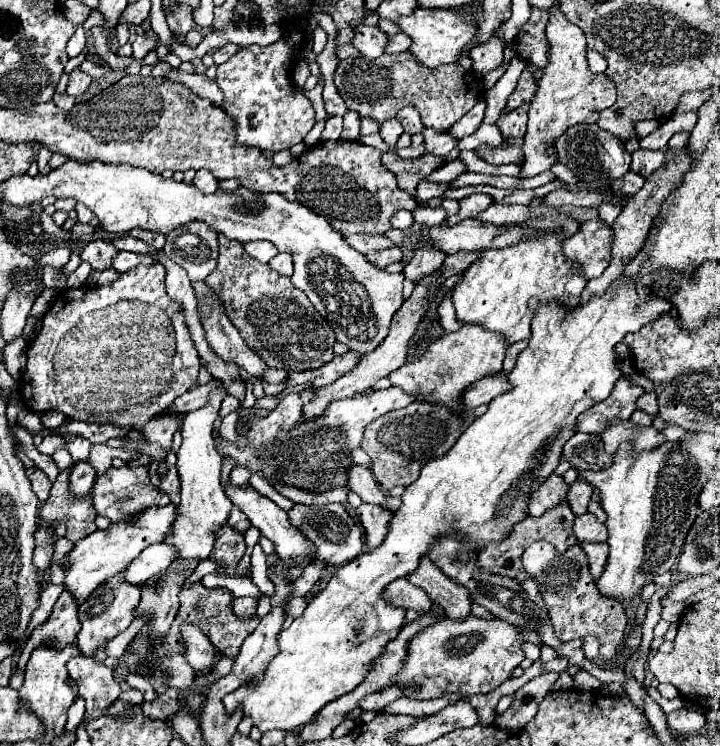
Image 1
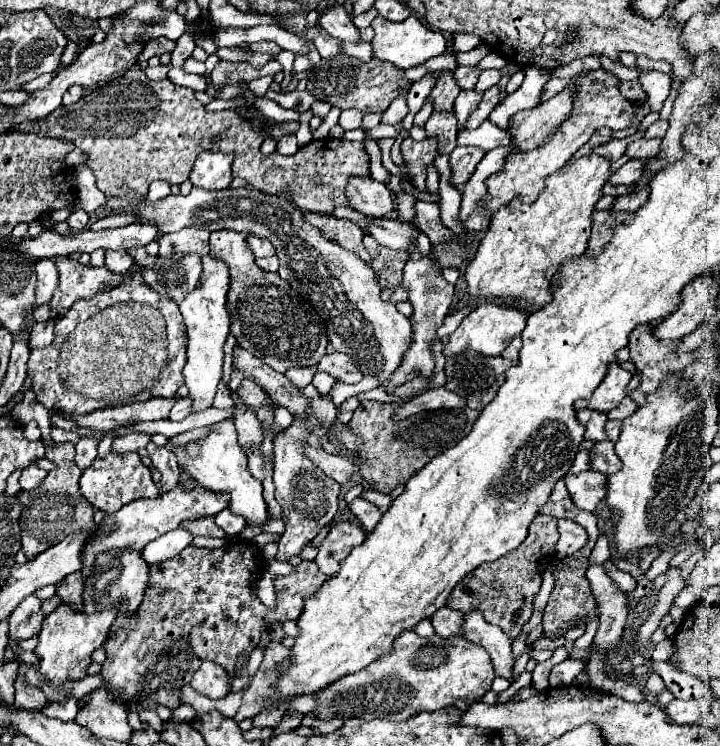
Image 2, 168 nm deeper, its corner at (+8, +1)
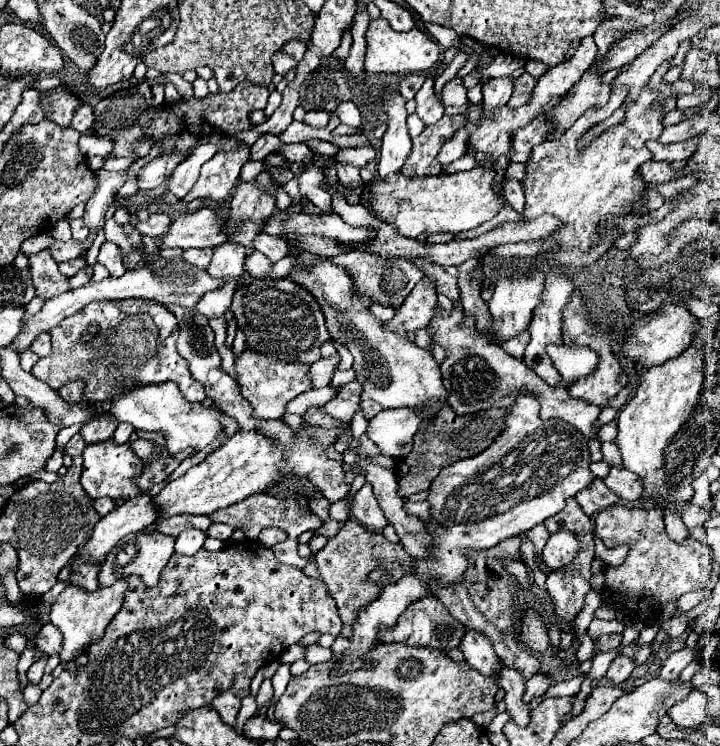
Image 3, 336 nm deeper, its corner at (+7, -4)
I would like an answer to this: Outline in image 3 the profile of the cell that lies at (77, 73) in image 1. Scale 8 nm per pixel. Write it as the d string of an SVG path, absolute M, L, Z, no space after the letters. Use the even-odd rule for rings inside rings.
M87 102L79 104L79 110L73 114L75 118L71 120L71 126L75 126L81 134L89 134L91 126L93 126L93 108Z

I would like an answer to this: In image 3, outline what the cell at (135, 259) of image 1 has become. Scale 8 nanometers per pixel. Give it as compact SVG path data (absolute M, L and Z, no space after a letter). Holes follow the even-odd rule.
M103 242L101 250L99 250L99 256L97 256L97 262L101 262L111 276L123 276L125 274L125 266L123 266L123 260L121 260L121 252L119 248L113 244L113 242Z

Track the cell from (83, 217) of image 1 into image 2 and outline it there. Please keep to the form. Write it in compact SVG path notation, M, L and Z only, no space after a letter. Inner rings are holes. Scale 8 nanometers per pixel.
M76 209L76 211L68 217L68 225L70 225L70 229L72 229L74 233L86 229L86 227L88 227L88 221L90 221L90 217L88 217L82 209Z

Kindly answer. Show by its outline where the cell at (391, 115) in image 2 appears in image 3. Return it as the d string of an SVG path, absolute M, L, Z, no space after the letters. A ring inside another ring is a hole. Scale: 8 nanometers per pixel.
M415 74L415 76L407 76L399 82L399 94L405 98L405 100L413 100L417 90L421 88L425 76L423 74Z

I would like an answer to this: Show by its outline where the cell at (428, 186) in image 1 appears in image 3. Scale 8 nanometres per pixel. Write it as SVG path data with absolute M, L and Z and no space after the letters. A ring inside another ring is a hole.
M465 114L443 116L439 122L427 126L417 138L413 138L411 160L407 160L403 172L407 176L437 176L441 172L437 154L443 142L447 142L461 126L465 126Z

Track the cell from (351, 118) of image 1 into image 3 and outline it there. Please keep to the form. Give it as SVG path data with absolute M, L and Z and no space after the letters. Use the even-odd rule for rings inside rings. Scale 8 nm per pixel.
M351 102L339 104L337 110L335 110L335 114L337 114L337 118L339 118L341 124L353 126L353 128L357 128L357 126L361 124L361 112L359 112L359 108L357 108L355 104L351 104Z

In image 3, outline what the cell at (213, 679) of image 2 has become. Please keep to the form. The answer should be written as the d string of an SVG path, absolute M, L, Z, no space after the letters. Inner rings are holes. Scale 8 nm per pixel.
M225 690L225 692L217 694L217 696L209 702L209 708L217 710L225 724L233 726L233 724L235 724L235 716L237 716L237 712L239 712L239 708L241 708L241 698L235 696L233 690Z

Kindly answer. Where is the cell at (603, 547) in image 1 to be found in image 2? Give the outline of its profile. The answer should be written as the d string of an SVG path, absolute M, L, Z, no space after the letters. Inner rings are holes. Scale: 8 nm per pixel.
M590 565L586 577L598 601L598 615L600 615L600 627L594 637L594 643L606 651L618 651L624 643L622 637L628 619L626 593L612 583L612 579L604 573L602 565Z

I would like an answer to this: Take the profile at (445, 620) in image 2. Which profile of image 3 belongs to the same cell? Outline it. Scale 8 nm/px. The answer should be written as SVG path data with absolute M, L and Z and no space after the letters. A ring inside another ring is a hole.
M465 630L461 644L459 644L459 650L463 652L465 662L471 668L493 678L495 664L499 658L497 658L497 654L495 654L495 650L493 650L493 646L485 634L475 632L475 630Z

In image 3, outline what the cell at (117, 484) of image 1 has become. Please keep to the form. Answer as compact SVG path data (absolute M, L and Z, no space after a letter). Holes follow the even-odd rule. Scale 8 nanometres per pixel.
M111 440L107 442L99 442L99 444L91 444L85 448L83 452L83 474L81 474L81 486L87 492L87 496L91 500L109 496L113 500L129 500L135 498L139 494L143 494L143 490L137 486L135 478L141 476L143 472L143 462L139 456L135 456L127 444L113 444Z

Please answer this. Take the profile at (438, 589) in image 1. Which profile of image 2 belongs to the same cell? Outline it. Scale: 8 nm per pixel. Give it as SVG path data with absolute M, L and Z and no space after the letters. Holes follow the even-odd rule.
M472 611L468 615L464 615L464 635L468 641L478 643L480 647L484 647L492 659L494 671L498 677L508 679L510 683L516 681L512 669L514 669L514 655L512 655L512 639L500 631L500 627L494 627L490 623L486 623L480 615L480 611Z

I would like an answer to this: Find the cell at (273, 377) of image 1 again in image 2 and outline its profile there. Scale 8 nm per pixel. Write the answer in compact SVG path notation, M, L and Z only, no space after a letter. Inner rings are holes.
M316 365L316 367L300 367L300 369L294 367L294 369L286 371L286 377L288 377L298 389L304 389L306 385L312 383L316 371L318 371L318 365Z

